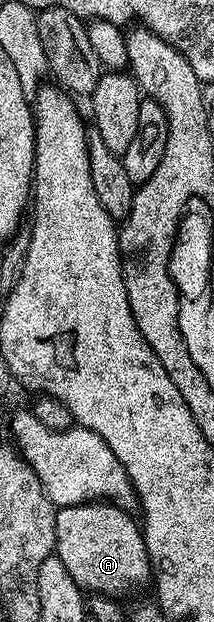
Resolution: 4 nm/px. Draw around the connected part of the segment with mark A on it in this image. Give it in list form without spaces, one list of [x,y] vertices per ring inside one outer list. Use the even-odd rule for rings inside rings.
[[[109,502],[73,504],[55,511],[56,554],[79,588],[87,593],[123,598],[151,583],[150,559],[142,529],[130,515],[127,509]]]

